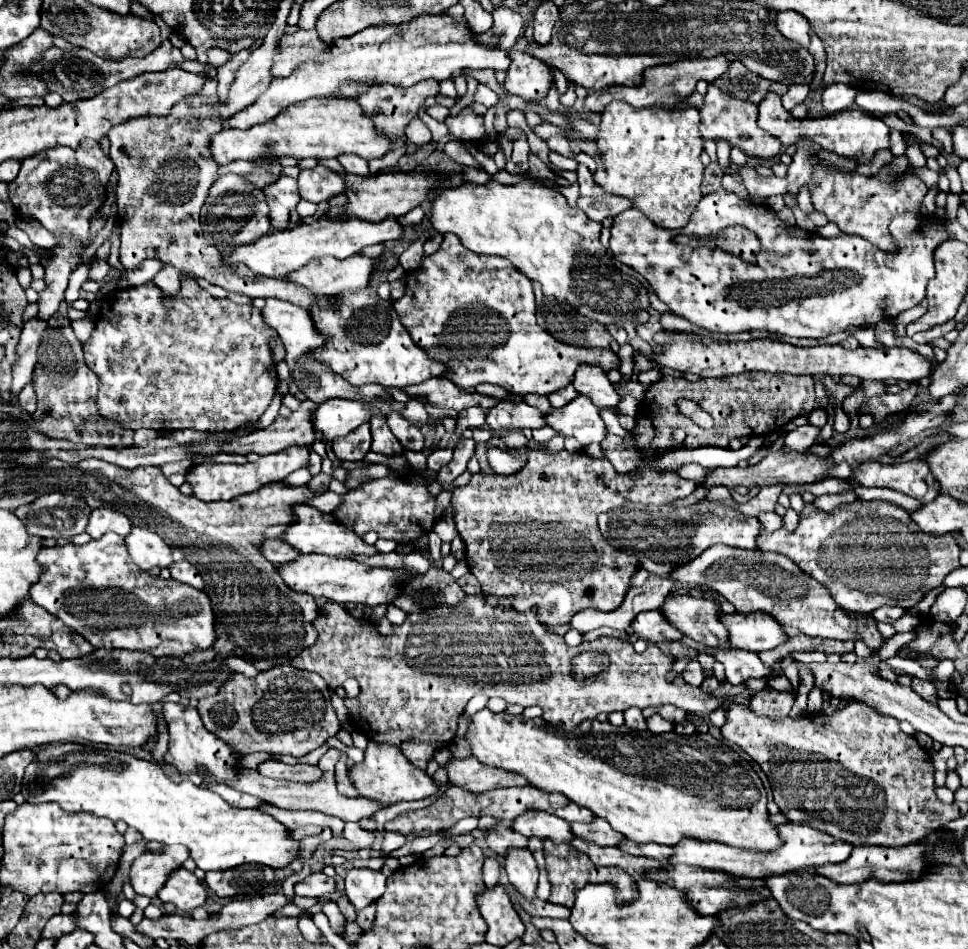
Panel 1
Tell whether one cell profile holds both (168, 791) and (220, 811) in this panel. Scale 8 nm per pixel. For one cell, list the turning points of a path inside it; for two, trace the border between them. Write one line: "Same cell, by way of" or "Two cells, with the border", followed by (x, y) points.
Same cell, by way of (195, 803)

